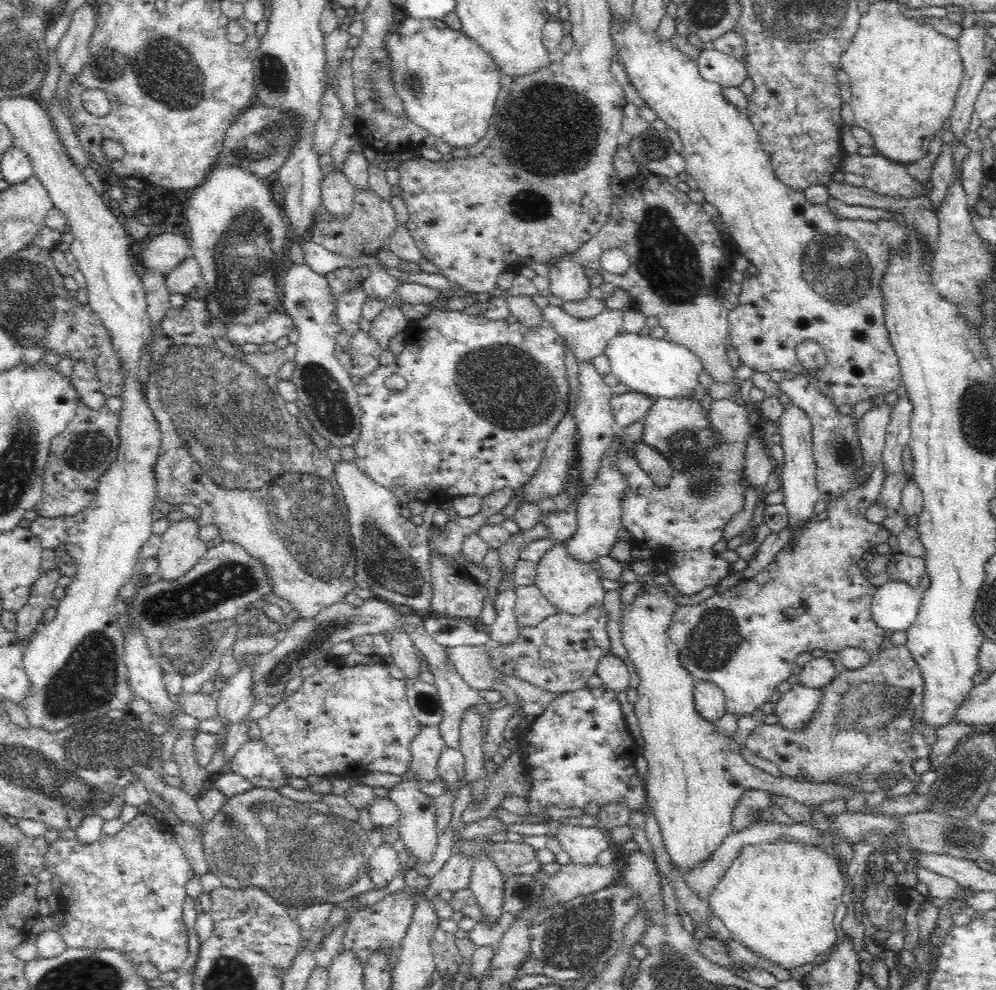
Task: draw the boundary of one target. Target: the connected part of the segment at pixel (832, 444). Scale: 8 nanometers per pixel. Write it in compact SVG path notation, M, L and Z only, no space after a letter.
M806 340L798 346L797 355L802 362L802 372L792 379L778 382L777 385L778 389L792 400L792 404L799 406L810 419L813 459L817 466L817 487L822 500L830 502L857 487L862 487L871 470L866 468L866 461L863 460L863 449L860 448L859 437L856 436L856 426L852 418L850 415L840 416L836 410L837 407L818 391L818 384L815 384L814 372L826 362L823 349L816 342Z

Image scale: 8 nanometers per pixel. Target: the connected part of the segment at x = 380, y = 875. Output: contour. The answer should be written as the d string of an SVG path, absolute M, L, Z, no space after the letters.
M379 845L369 858L367 875L370 884L376 890L382 890L391 884L391 881L403 873L403 867L399 863L398 854L392 850L392 845Z

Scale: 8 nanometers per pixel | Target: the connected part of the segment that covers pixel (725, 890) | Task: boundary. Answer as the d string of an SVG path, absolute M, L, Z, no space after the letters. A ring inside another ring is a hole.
M774 841L745 845L741 853L729 865L709 897L712 913L728 928L733 940L737 940L766 962L781 966L790 972L814 964L822 953L836 946L837 933L834 913L842 903L845 880L839 863L826 851L793 841Z

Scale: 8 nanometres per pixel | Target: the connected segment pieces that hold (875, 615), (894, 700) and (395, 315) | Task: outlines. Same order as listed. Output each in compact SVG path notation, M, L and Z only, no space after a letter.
M886 581L877 587L871 604L872 620L890 632L906 632L917 617L921 598L908 584Z
M907 645L879 649L871 655L867 665L856 670L844 668L832 676L832 680L820 686L819 706L811 716L810 722L800 731L789 731L780 723L758 725L745 740L745 747L754 755L776 764L782 777L812 783L829 783L831 778L842 774L864 775L904 774L910 782L920 780L914 774L916 759L928 759L931 754L929 741L922 737L914 726L914 710L923 703L925 682L917 662L913 659Z
M386 306L381 314L372 322L371 335L378 342L382 351L388 349L389 340L406 333L408 322L399 306Z

